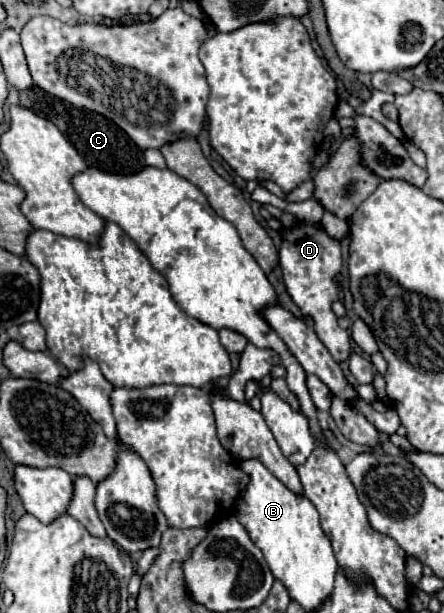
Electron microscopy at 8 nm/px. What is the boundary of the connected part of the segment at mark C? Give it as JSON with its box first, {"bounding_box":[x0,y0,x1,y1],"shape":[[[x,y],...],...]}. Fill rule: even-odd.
{"bounding_box":[20,88,146,174],"shape":[[[32,88],[32,90],[22,92],[20,104],[24,108],[32,108],[32,100],[34,100],[34,112],[42,118],[48,118],[74,144],[74,148],[82,154],[82,158],[88,166],[92,166],[92,168],[96,166],[98,170],[110,172],[110,174],[134,174],[134,172],[140,172],[142,168],[146,168],[142,150],[110,120],[106,120],[94,112],[78,110],[64,100],[48,96],[40,88]]]}

